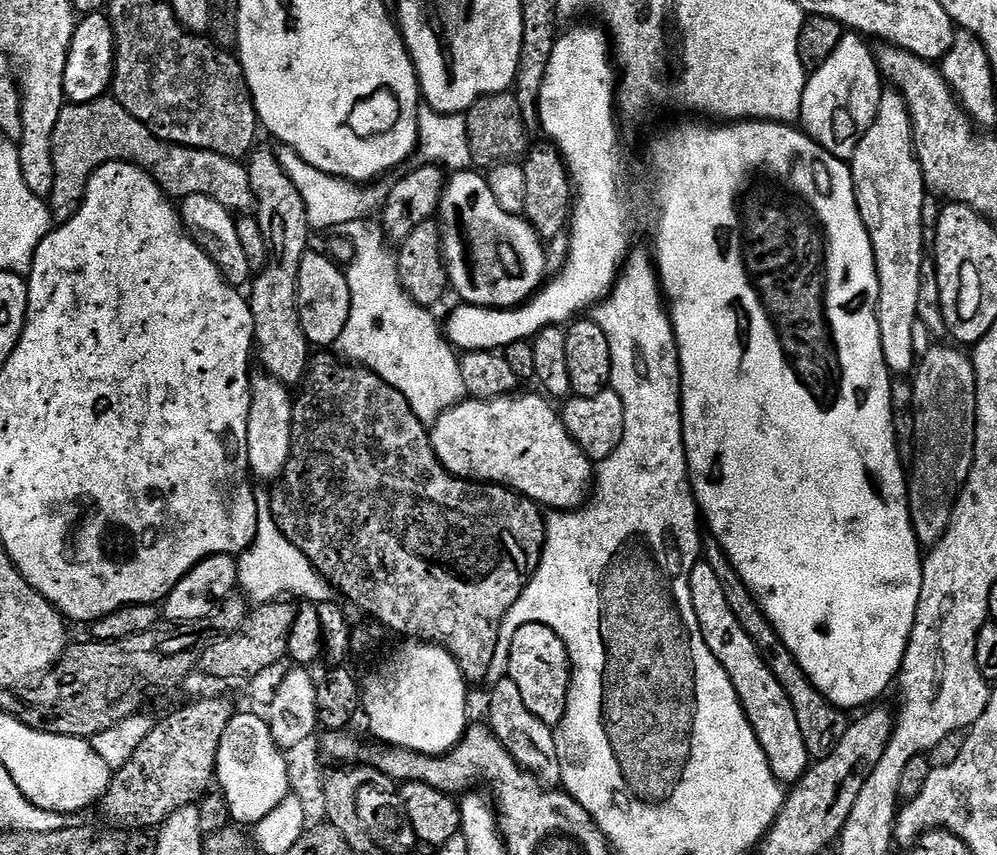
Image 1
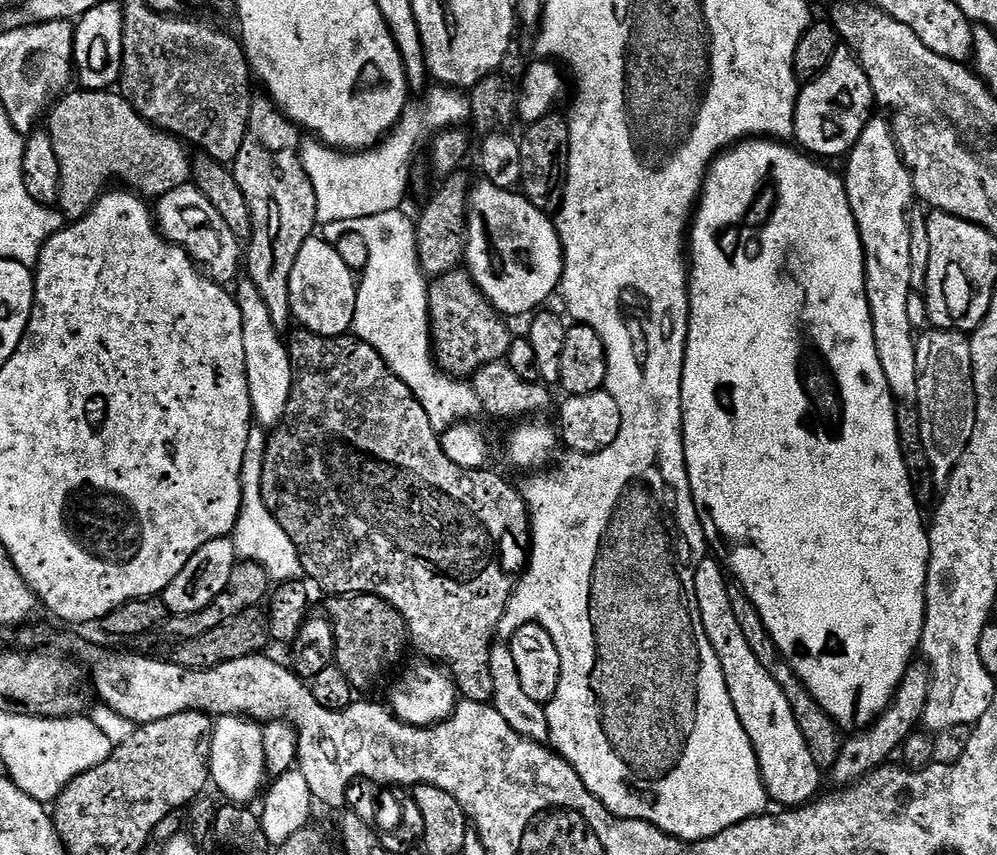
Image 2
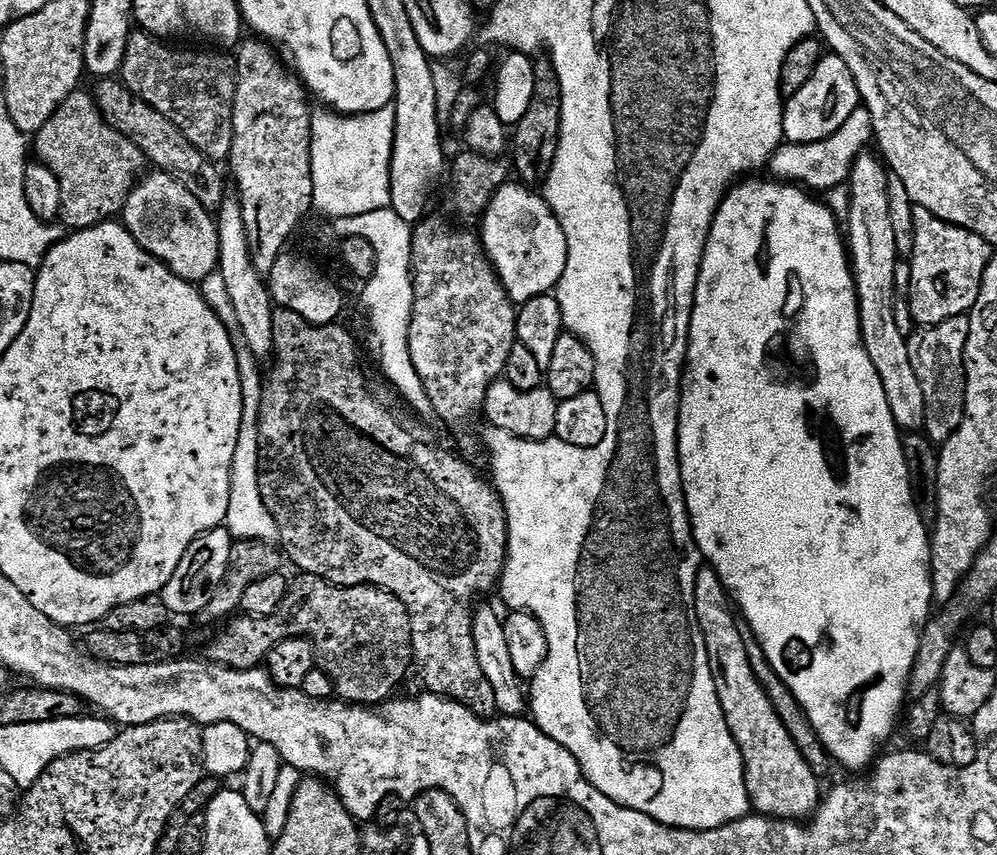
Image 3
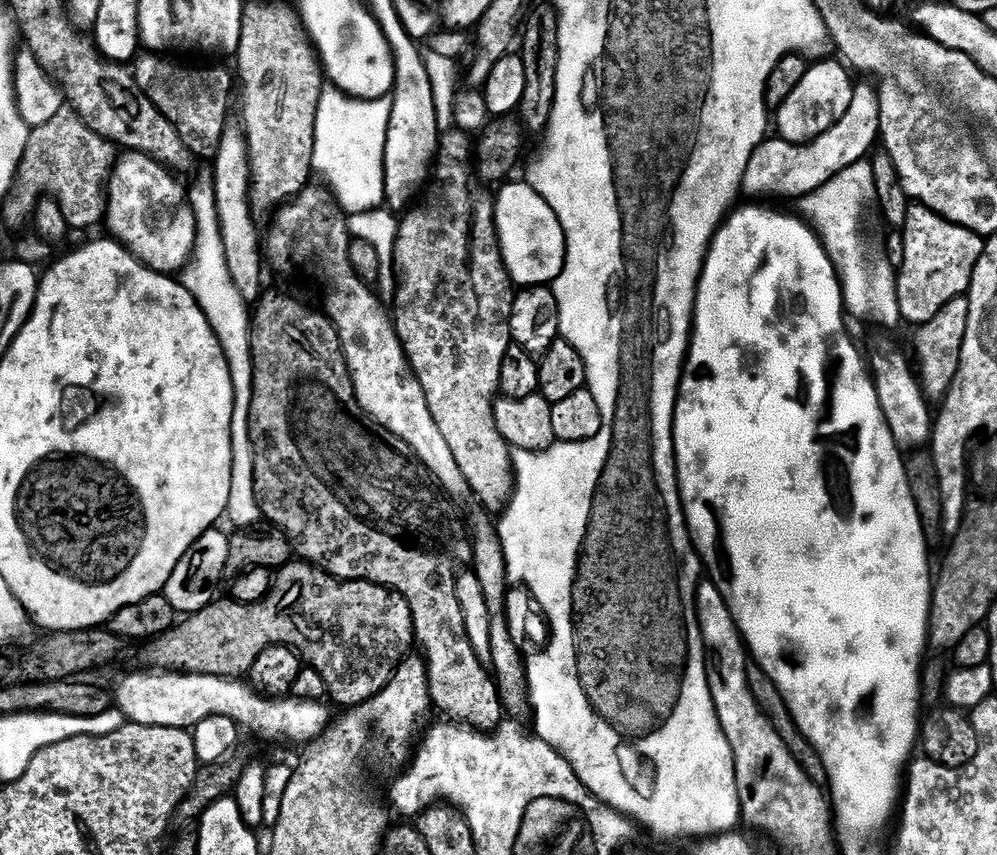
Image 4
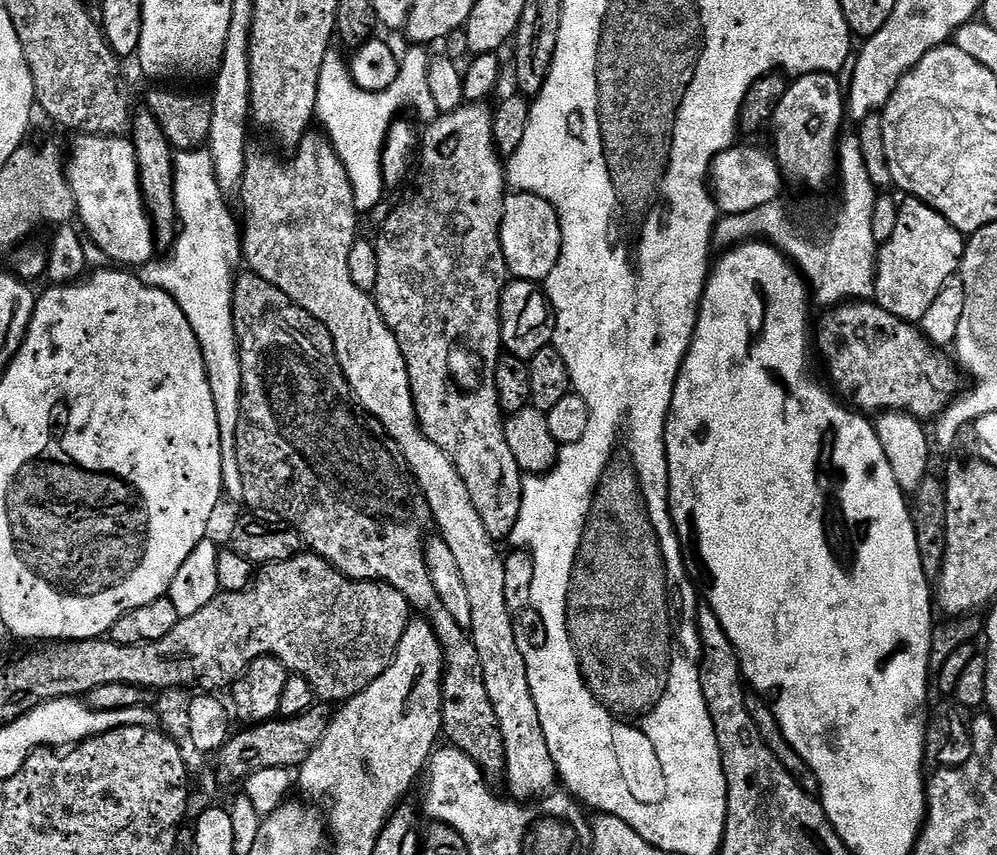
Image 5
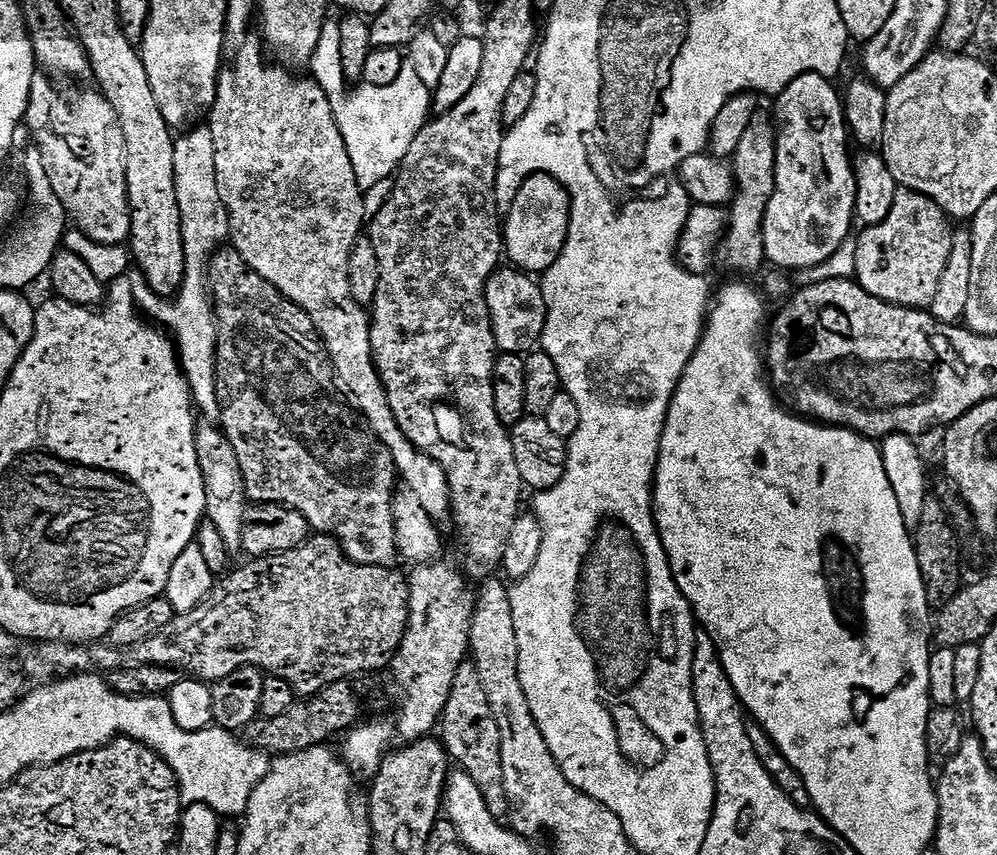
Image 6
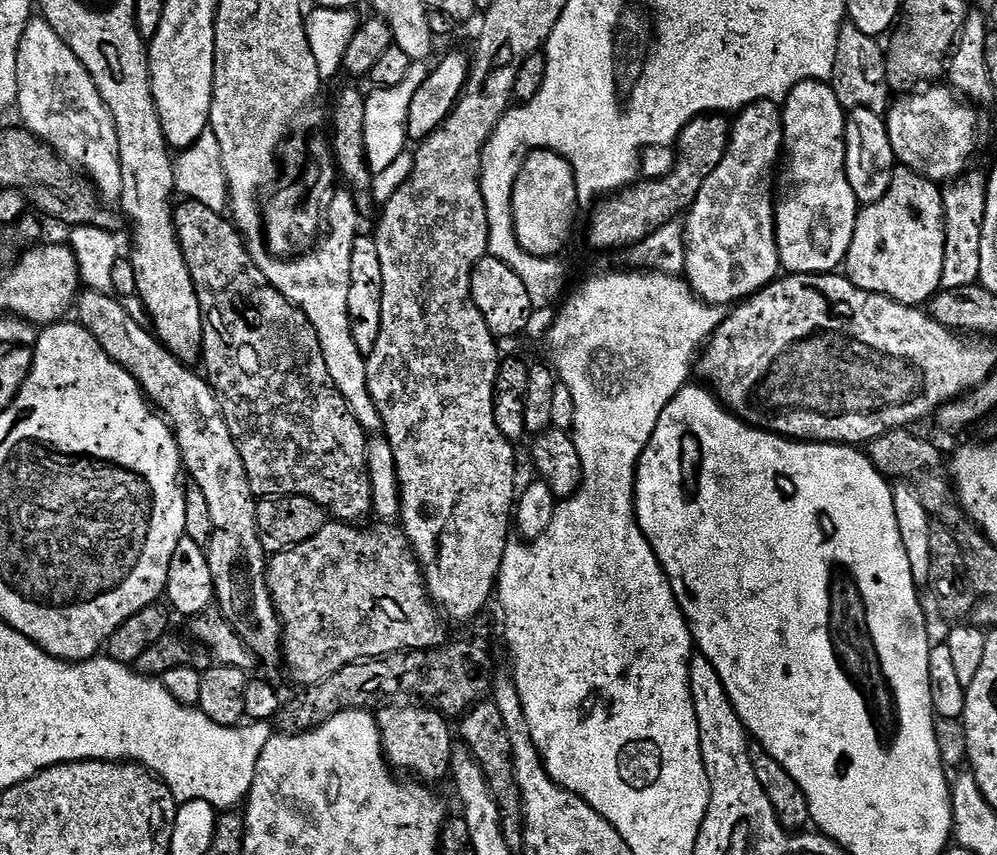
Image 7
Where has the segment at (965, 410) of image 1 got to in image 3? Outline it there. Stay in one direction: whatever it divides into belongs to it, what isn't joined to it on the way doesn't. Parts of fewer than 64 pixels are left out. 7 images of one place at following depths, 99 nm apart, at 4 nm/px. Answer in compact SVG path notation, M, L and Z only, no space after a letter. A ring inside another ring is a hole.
M967 315L955 316L941 324L923 329L920 341L912 348L914 374L918 374L918 386L922 386L924 399L923 431L929 440L949 440L964 421L964 351L970 334Z

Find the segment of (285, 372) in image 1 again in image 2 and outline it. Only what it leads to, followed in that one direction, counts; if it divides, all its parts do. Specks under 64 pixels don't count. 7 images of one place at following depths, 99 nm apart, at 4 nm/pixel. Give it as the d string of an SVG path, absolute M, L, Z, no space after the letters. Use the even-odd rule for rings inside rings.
M271 98L263 99L253 99L246 126L246 138L242 138L242 150L238 150L234 175L238 189L245 195L252 223L252 237L246 244L246 276L254 282L254 286L258 286L262 302L266 302L266 310L270 310L270 319L274 321L276 329L284 334L289 331L288 323L292 324L294 320L290 304L290 272L294 267L298 250L301 250L302 244L317 231L315 228L318 228L318 198L300 161L301 129L277 108Z

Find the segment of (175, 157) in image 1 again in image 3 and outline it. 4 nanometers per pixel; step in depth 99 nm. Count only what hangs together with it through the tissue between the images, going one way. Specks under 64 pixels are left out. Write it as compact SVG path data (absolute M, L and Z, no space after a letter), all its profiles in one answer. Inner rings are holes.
M77 90L67 96L58 106L58 110L42 126L34 136L34 152L39 163L44 164L58 178L64 191L62 205L62 220L69 224L69 229L79 230L92 228L101 223L102 218L112 218L123 209L138 181L145 175L146 159L144 152L128 136L124 136L116 128L107 123L103 114L97 108L97 102L84 90Z

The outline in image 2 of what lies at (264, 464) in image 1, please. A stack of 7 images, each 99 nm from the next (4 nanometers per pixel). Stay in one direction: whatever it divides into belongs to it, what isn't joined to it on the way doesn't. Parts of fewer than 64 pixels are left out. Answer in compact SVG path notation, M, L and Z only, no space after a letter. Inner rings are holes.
M241 279L235 285L234 295L242 310L242 347L246 350L246 378L252 415L259 427L271 430L280 425L286 414L286 406L292 393L292 357L288 355L285 337L270 319L270 310L266 310L262 294L258 294L258 286L254 286L250 279Z

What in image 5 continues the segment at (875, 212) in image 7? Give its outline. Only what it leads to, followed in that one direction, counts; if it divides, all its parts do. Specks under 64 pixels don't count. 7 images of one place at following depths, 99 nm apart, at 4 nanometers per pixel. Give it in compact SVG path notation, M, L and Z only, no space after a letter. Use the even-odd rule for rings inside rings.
M908 198L905 201L905 204L899 205L894 222L894 232L878 248L875 268L875 299L880 307L894 314L899 320L919 322L926 314L926 310L934 306L934 298L938 298L942 286L946 286L946 282L959 273L960 264L964 261L966 236L946 218L942 218L942 214L935 212L929 204L924 204L915 198Z

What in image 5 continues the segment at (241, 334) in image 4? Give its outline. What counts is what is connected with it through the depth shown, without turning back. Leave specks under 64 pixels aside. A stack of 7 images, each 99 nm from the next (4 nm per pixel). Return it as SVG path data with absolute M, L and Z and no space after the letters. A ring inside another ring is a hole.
M200 146L177 151L174 156L172 189L176 195L178 217L178 235L171 249L172 257L168 264L149 262L139 265L138 275L146 286L160 288L173 296L182 314L186 314L206 362L210 390L218 410L220 444L236 444L242 370L232 317L232 286L237 271L236 263L242 260L242 230L224 201L227 200L226 194L216 177L211 151Z

